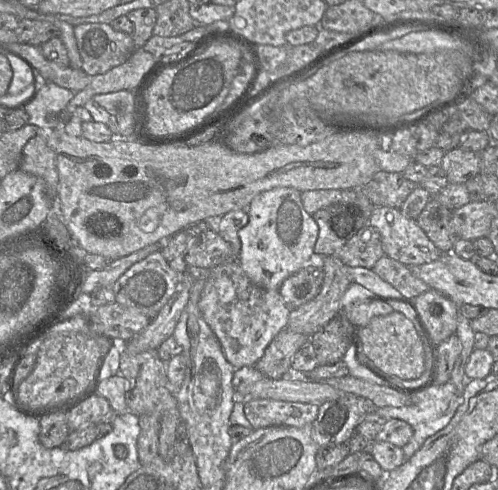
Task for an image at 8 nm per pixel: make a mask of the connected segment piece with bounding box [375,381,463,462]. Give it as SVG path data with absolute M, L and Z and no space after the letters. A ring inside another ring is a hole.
M448 381L445 384L434 385L418 393L410 395L410 402L401 407L380 407L375 411L382 417L389 419L400 419L410 424L414 430L414 435L410 442L402 447L404 452L404 462L410 459L424 444L424 442L443 428L445 428L457 408L463 403L463 392L459 391L455 385Z

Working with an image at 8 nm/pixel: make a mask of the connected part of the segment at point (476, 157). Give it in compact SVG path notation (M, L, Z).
M457 147L445 153L440 166L449 184L465 184L480 173L480 153Z

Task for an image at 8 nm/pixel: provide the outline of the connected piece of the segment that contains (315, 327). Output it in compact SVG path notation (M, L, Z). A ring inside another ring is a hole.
M337 255L322 258L325 277L319 294L309 302L291 309L287 327L312 336L341 312L341 299L352 283L345 265Z

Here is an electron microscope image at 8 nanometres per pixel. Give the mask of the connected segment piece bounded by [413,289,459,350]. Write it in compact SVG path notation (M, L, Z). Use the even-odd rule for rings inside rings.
M433 289L413 299L430 343L437 350L441 342L456 333L459 307L451 299Z

